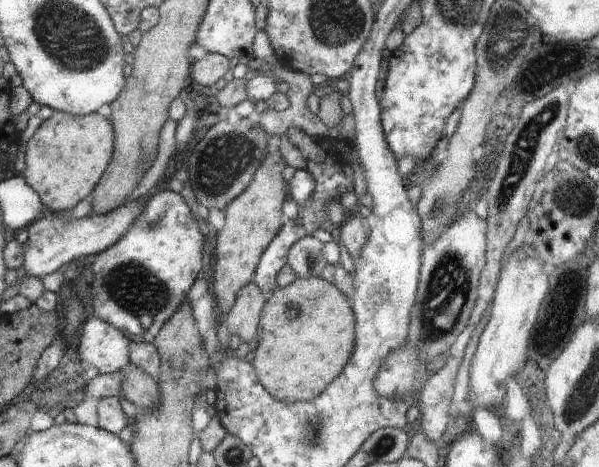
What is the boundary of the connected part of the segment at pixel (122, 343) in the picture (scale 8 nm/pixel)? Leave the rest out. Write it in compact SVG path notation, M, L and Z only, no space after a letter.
M92 315L82 327L78 343L80 368L96 368L100 375L118 373L131 364L130 343L116 327Z

